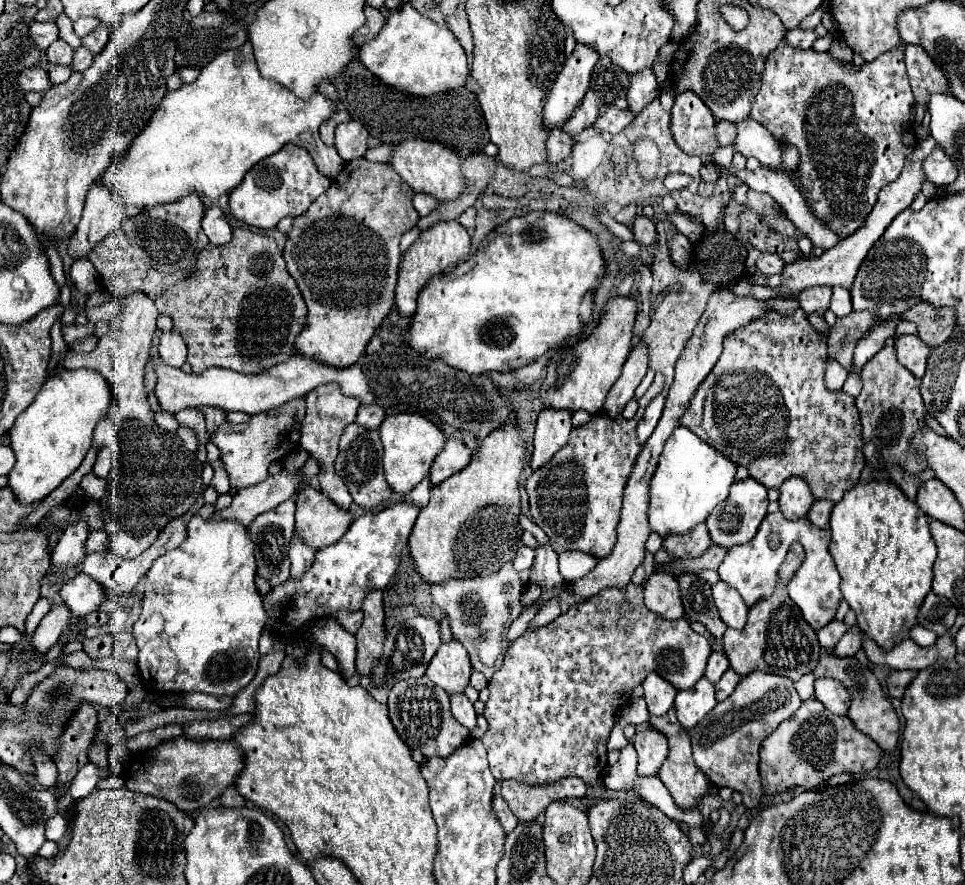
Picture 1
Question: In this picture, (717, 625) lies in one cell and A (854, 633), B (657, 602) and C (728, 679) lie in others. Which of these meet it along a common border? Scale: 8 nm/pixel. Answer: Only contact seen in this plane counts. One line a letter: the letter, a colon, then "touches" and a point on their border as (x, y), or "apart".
A: apart
B: touches (680, 596)
C: apart

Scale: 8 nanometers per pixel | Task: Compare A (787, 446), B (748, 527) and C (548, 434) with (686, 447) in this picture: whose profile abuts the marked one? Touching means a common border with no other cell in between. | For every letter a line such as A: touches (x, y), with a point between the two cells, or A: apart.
A: touches (717, 449)
B: touches (721, 501)
C: apart

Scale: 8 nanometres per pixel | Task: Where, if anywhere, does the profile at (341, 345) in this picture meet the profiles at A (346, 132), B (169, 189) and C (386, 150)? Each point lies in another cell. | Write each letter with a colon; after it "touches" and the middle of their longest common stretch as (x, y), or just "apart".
A: touches (355, 159)
B: touches (340, 170)
C: touches (375, 162)

